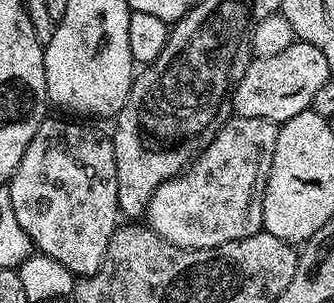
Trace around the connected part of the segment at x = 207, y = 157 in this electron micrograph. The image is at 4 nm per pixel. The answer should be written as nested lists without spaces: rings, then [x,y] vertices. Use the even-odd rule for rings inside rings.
[[[230,117],[188,169],[153,190],[147,207],[148,229],[154,230],[163,240],[188,250],[215,248],[219,244],[238,242],[252,234],[262,233],[263,196],[271,172],[278,129],[278,123],[262,118]]]

